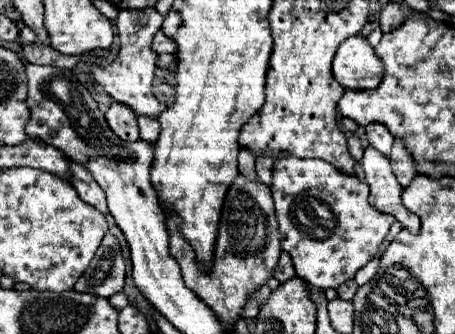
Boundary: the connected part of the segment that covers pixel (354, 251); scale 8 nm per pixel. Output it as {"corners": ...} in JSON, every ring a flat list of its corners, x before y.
{"corners":[[280,154,272,166,272,196,276,204,276,220,280,224,282,248,292,256,296,276,304,278,310,286,316,288,338,288,346,280,352,280,354,274,376,258,380,244,390,232,390,224,394,218,390,214,378,212,370,202,370,188,364,180,352,174,344,174,336,170,326,160,304,160,296,156]]}

